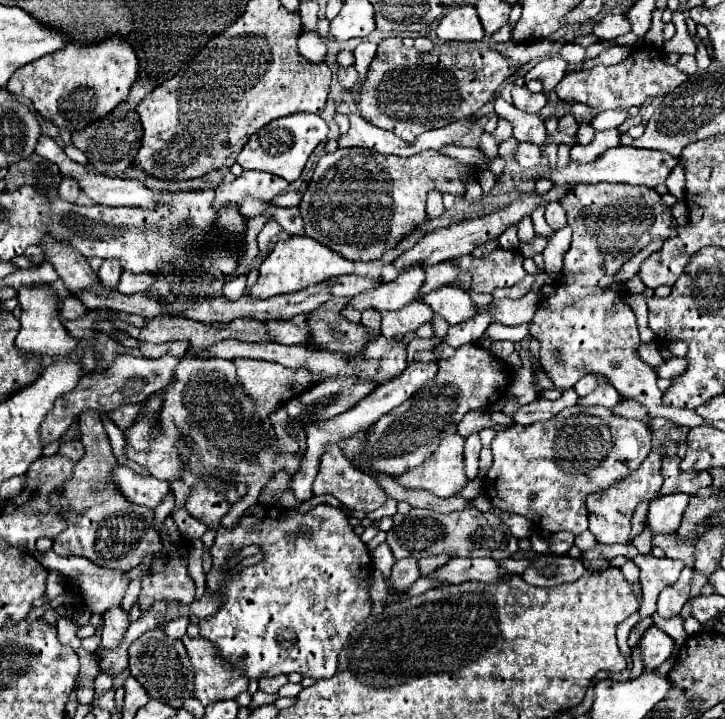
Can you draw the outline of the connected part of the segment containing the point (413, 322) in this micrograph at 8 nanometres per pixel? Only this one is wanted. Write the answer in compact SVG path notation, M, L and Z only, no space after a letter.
M411 302L397 312L385 312L381 332L385 338L403 338L431 320L431 308L425 302Z

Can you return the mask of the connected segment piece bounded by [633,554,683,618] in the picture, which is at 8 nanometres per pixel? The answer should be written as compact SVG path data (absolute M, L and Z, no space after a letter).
M635 556L633 560L641 570L641 586L643 586L643 604L641 604L641 618L649 618L655 614L657 596L663 588L677 582L683 562L671 558L655 558L655 556Z

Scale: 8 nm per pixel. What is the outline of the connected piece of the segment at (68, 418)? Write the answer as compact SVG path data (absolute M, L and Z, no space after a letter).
M123 354L123 356L117 356L105 372L81 376L75 390L63 394L63 398L59 398L59 402L55 402L55 406L51 408L51 414L47 414L47 418L41 422L39 428L41 428L41 436L43 436L43 446L49 442L55 442L71 426L71 422L77 420L79 414L85 410L107 412L107 410L115 410L125 404L139 404L147 396L163 390L169 384L171 374L179 360L181 358L173 358L173 356L149 360L149 358L139 358L139 356L135 358L135 356Z

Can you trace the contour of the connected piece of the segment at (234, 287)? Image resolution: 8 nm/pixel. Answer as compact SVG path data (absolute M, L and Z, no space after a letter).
M237 276L225 284L223 295L229 300L237 300L244 295L246 285L246 276Z

